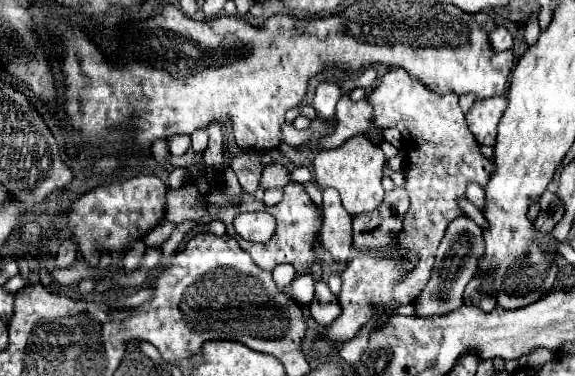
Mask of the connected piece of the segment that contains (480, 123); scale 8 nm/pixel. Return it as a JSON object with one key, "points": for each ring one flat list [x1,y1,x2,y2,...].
{"points":[[504,95,474,101,472,109,466,113,466,123,480,145,496,143,496,127,500,123,500,117,504,115,504,111,506,111]]}

